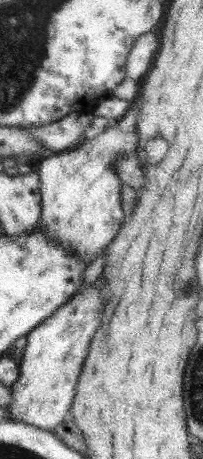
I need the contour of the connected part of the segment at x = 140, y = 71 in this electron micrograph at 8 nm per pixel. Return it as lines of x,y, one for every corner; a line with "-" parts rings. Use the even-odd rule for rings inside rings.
154,28
139,35
128,52
125,75
137,83
140,82
140,79
150,71
157,51
158,35

